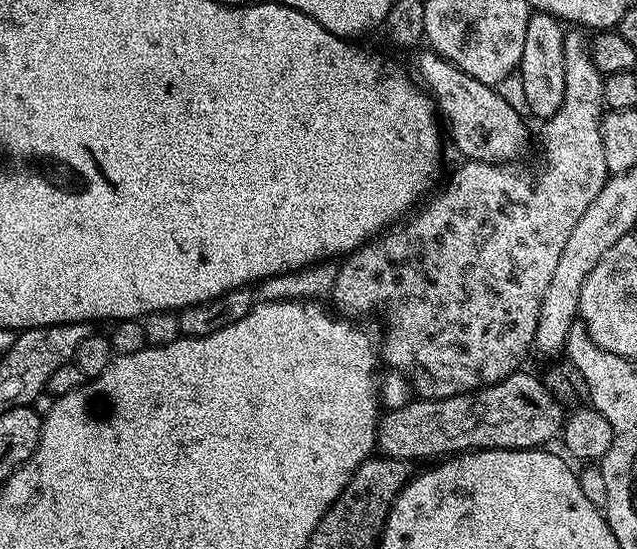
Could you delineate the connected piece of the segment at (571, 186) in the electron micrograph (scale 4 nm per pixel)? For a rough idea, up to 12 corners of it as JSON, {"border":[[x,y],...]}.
{"border":[[580,30],[541,168],[462,162],[344,256],[423,399],[503,381],[610,177]]}

